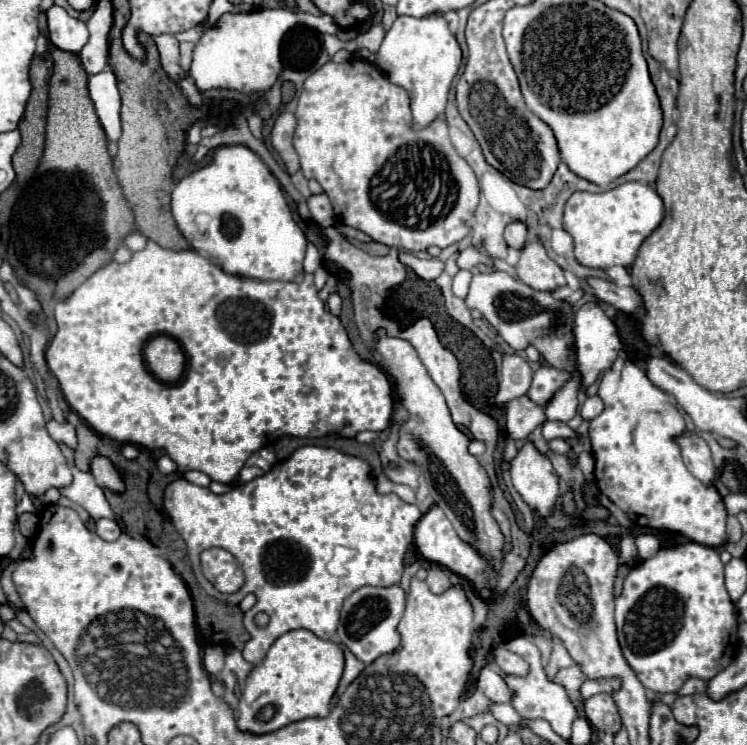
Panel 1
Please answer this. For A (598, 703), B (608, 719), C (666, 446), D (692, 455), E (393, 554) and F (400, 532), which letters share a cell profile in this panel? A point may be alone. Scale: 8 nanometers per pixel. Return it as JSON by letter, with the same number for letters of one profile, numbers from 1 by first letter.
{"A":1,"B":1,"C":2,"D":3,"E":4,"F":4}

